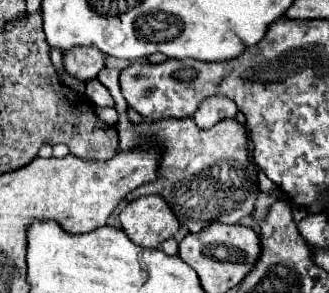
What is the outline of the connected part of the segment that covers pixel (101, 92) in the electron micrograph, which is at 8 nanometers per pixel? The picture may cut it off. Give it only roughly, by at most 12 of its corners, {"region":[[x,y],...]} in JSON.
{"region":[[97,79],[87,83],[87,97],[95,105],[115,107],[107,87]]}

